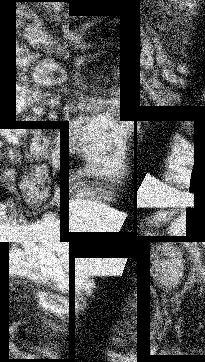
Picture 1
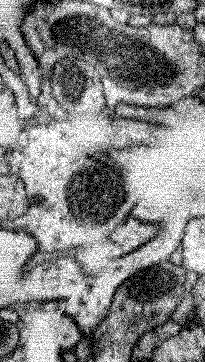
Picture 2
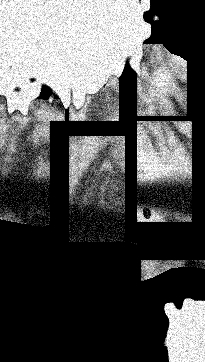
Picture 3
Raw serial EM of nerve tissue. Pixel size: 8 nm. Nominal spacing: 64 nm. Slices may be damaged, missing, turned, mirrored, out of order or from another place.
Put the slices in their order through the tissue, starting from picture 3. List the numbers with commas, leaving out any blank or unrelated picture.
3, 2, 1

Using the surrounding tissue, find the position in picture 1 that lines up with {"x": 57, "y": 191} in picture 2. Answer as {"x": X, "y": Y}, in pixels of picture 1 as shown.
{"x": 102, "y": 157}

